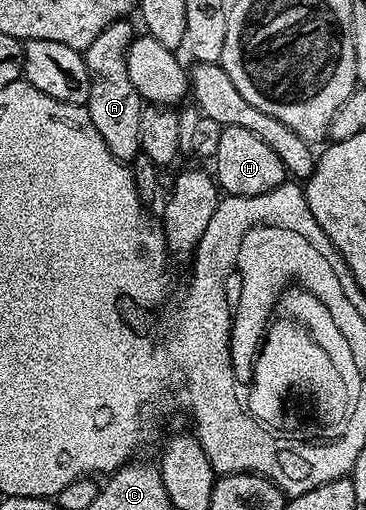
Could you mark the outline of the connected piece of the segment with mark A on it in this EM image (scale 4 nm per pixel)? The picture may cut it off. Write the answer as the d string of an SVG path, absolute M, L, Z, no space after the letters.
M122 19L111 23L83 50L87 63L87 75L91 79L88 110L91 123L103 135L103 143L120 161L129 163L141 152L139 139L139 119L143 102L135 91L135 83L131 83L131 75L127 75L127 51L135 36L132 20Z

